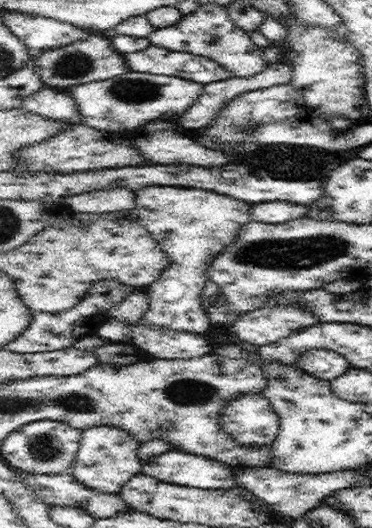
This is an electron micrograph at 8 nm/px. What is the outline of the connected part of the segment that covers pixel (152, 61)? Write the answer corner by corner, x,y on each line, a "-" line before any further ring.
150,43
145,51
127,55
130,69
140,73
171,75
209,85
232,79
233,72
223,64
204,55
173,51

